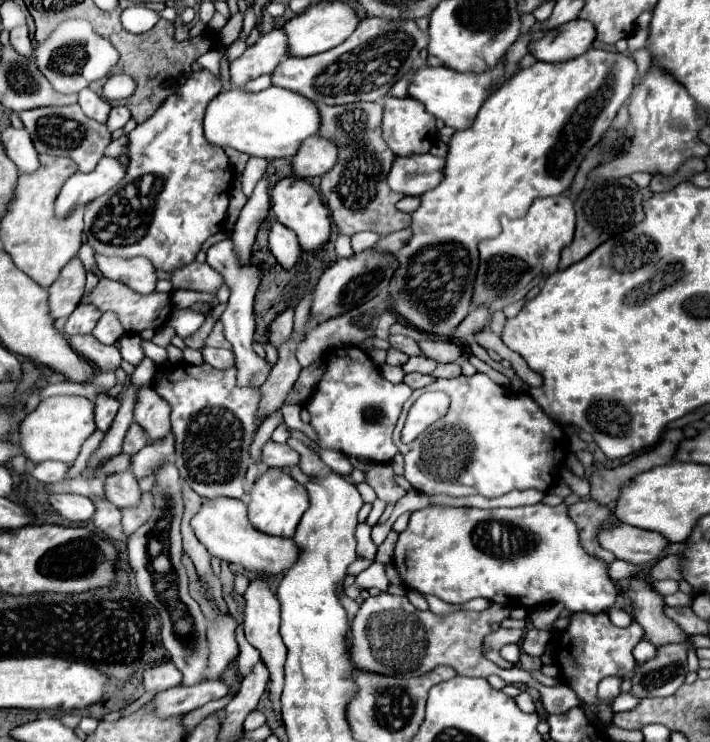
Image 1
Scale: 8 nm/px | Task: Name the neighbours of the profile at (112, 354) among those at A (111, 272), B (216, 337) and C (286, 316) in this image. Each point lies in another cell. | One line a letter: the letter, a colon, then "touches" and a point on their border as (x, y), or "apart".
A: apart
B: apart
C: apart

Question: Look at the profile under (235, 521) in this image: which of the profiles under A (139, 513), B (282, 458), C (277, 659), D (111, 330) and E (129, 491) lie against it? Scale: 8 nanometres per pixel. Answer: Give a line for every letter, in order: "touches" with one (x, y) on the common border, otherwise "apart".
A: apart
B: apart
C: touches (259, 577)
D: apart
E: apart

